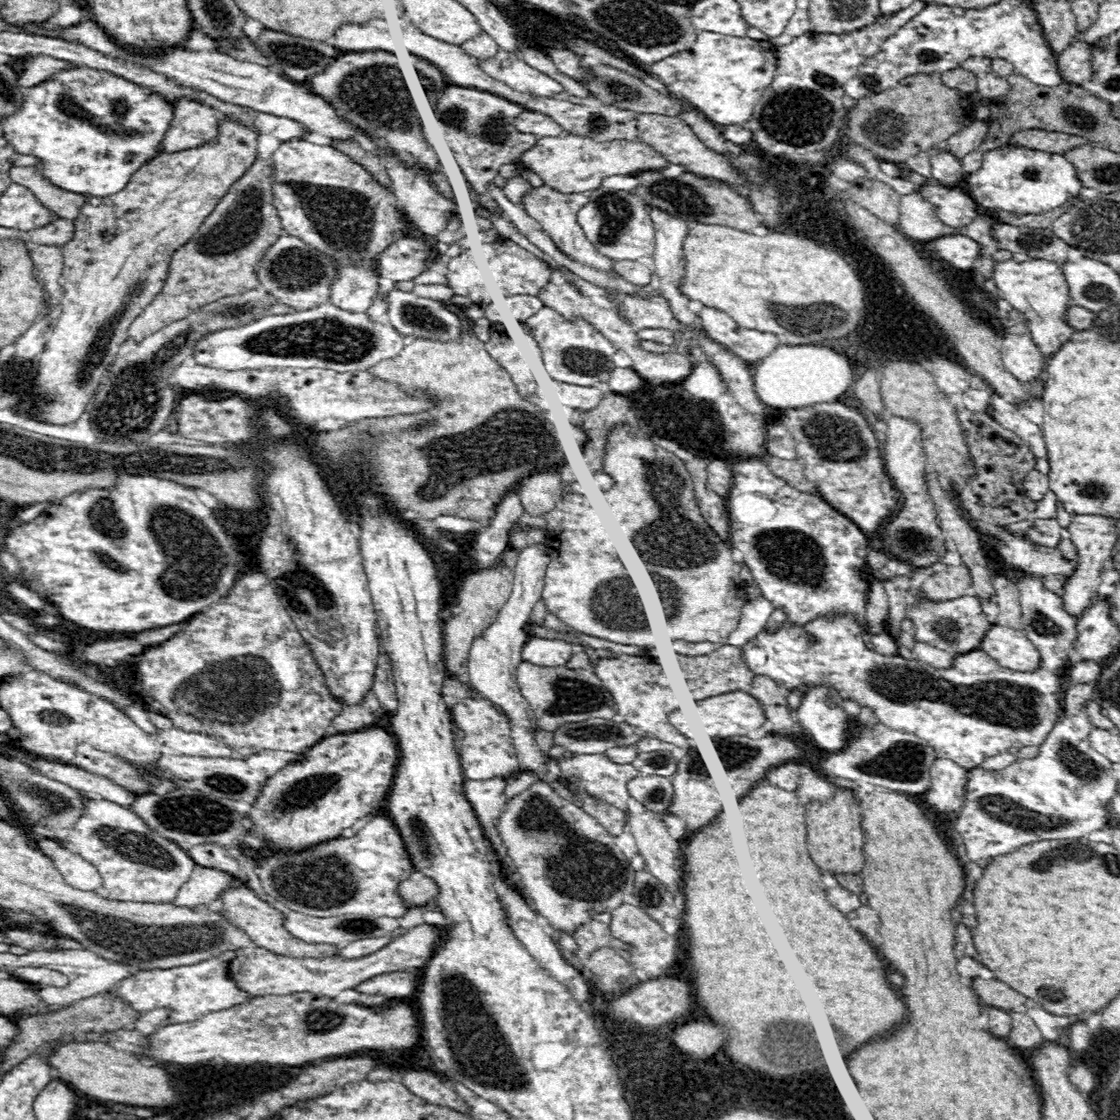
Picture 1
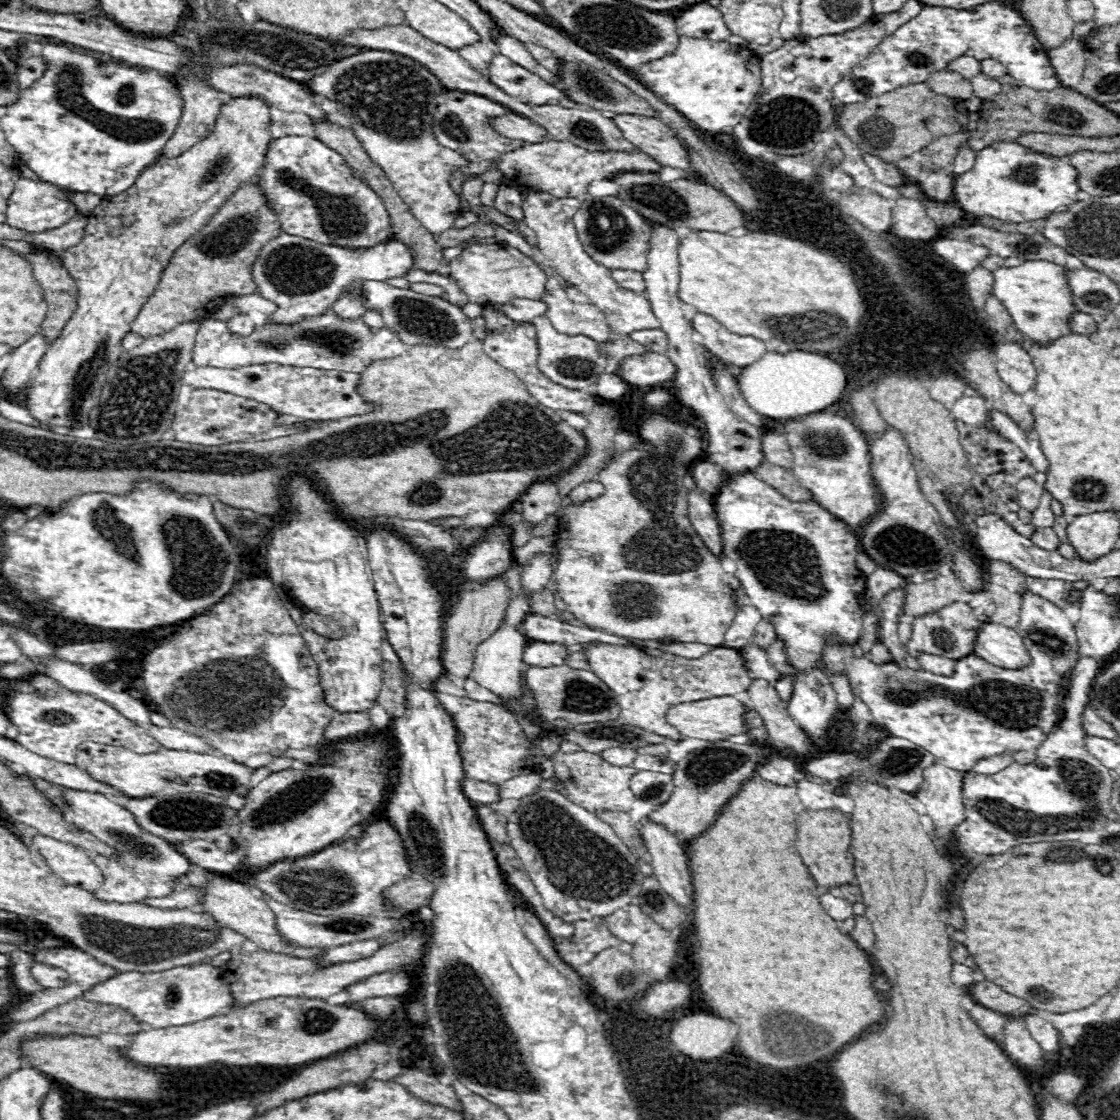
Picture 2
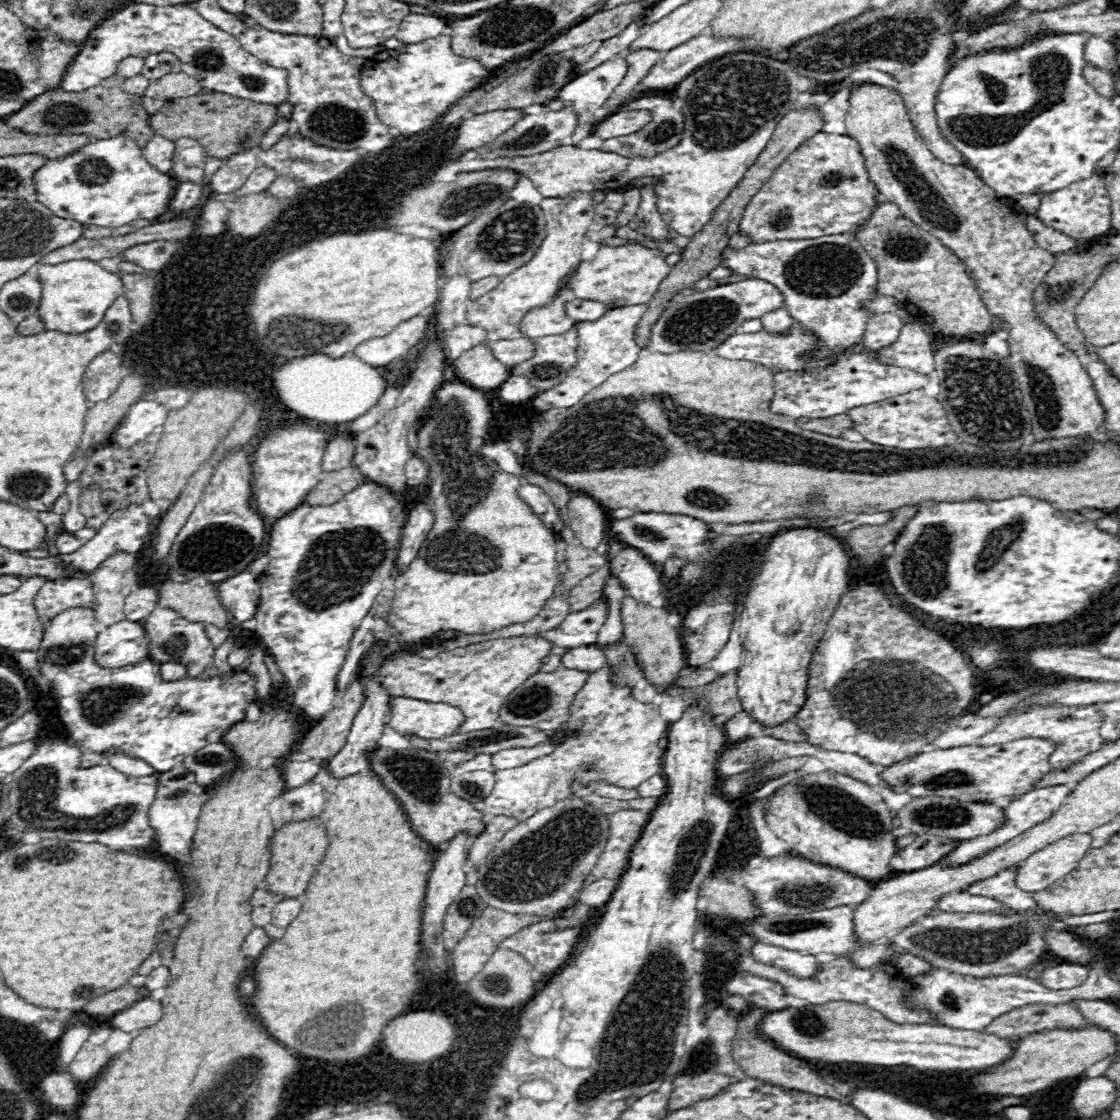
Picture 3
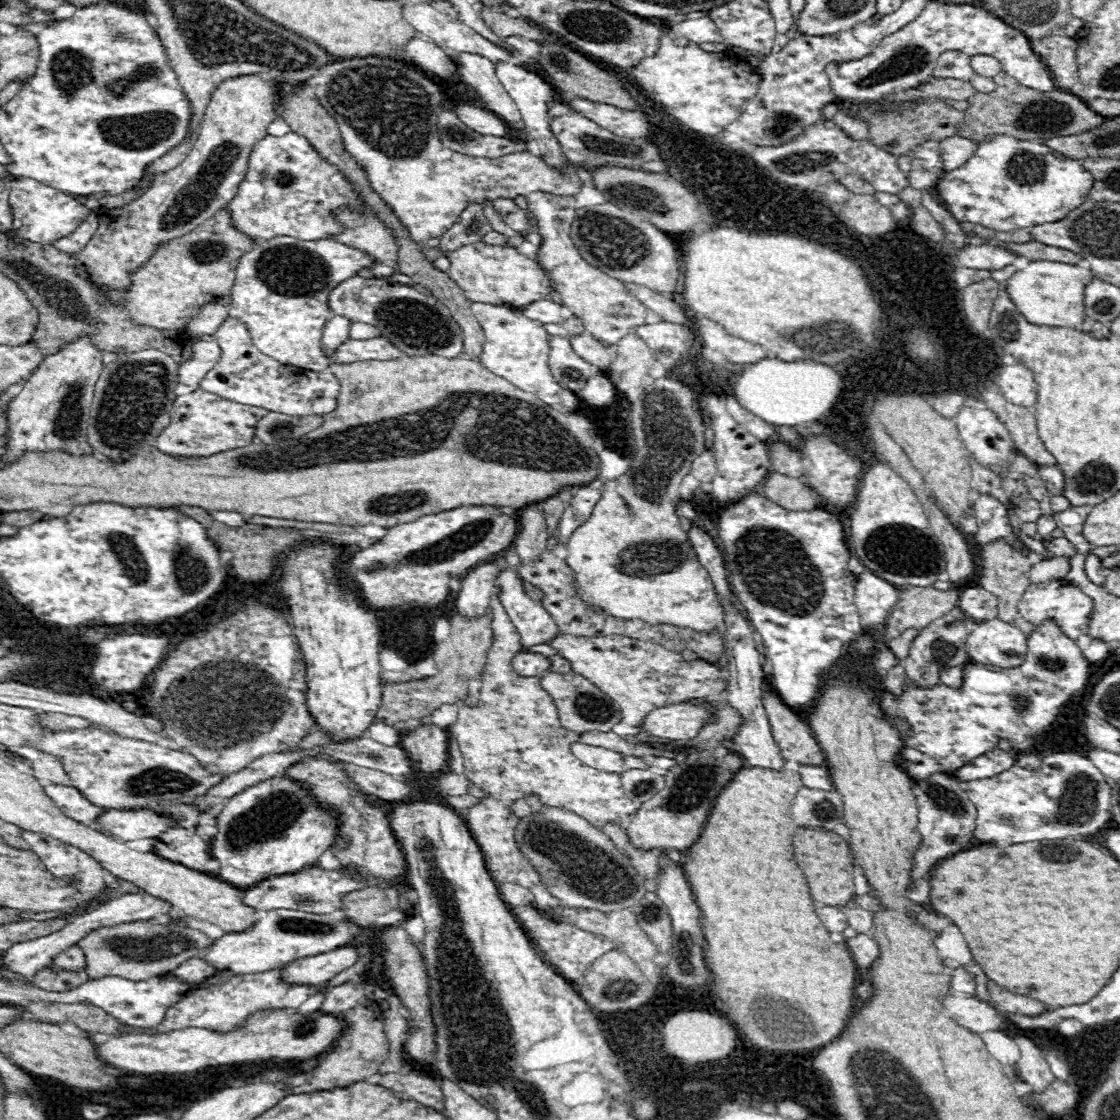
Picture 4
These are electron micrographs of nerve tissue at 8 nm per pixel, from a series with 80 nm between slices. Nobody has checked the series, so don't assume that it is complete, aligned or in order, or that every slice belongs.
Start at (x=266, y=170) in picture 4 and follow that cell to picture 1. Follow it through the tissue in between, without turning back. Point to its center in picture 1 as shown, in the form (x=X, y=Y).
(x=322, y=197)

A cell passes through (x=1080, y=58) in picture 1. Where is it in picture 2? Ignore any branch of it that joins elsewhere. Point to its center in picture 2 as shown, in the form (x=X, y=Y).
(x=1067, y=61)

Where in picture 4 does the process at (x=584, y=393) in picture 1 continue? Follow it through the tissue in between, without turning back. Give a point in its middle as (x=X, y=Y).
(x=515, y=348)

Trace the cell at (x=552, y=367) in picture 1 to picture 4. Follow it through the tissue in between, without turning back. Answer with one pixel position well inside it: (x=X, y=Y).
(x=569, y=370)

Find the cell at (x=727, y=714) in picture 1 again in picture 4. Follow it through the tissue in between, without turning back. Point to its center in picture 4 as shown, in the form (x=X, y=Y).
(x=678, y=721)

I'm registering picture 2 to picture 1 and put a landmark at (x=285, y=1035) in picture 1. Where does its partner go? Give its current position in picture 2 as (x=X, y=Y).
(x=287, y=1034)

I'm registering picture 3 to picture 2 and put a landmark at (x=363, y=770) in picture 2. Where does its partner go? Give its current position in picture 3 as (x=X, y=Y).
(x=756, y=770)

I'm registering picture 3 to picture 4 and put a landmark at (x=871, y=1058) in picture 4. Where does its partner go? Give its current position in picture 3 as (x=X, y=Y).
(x=248, y=1058)

